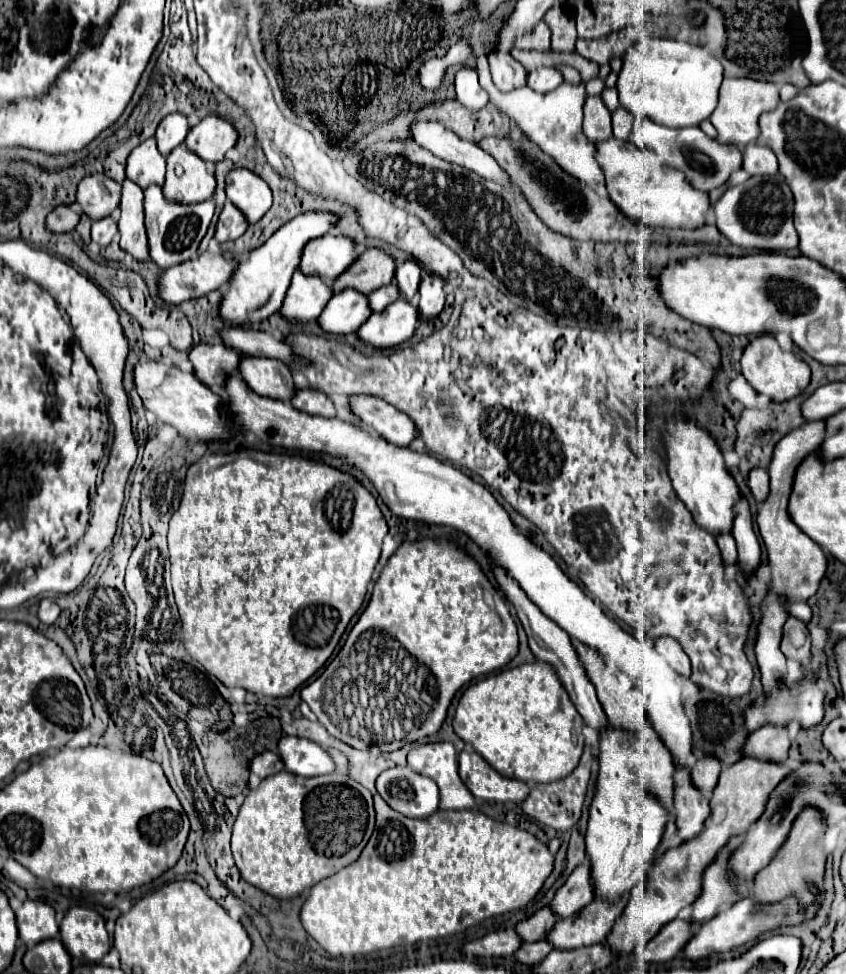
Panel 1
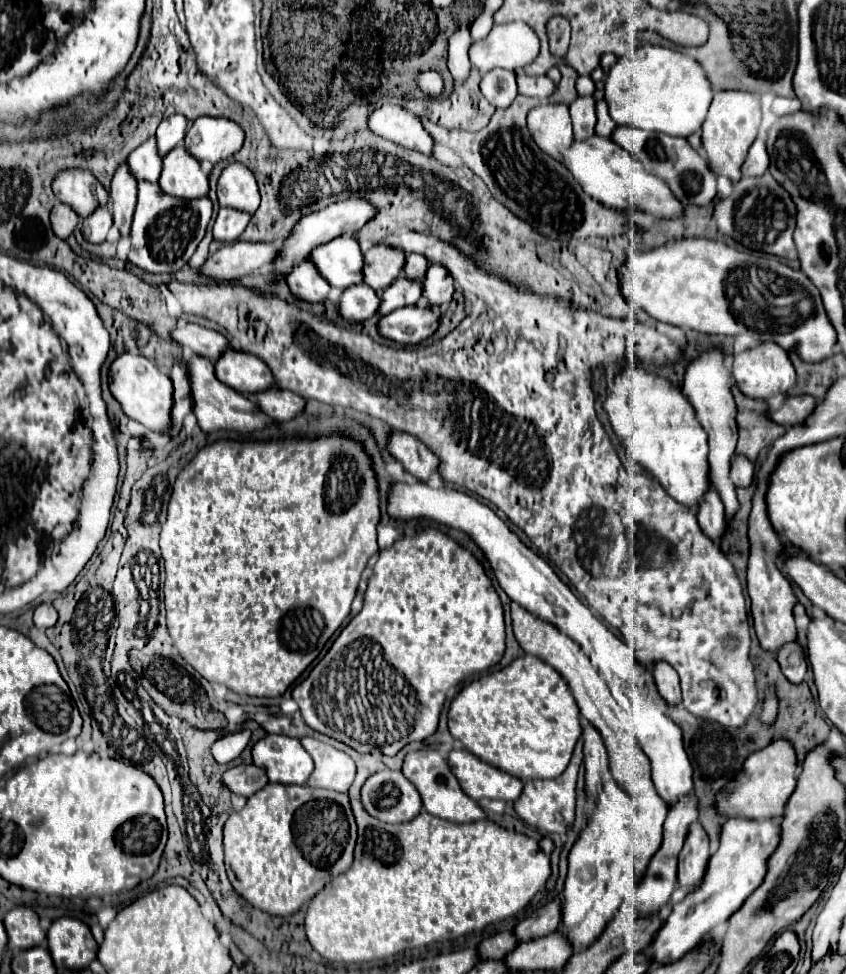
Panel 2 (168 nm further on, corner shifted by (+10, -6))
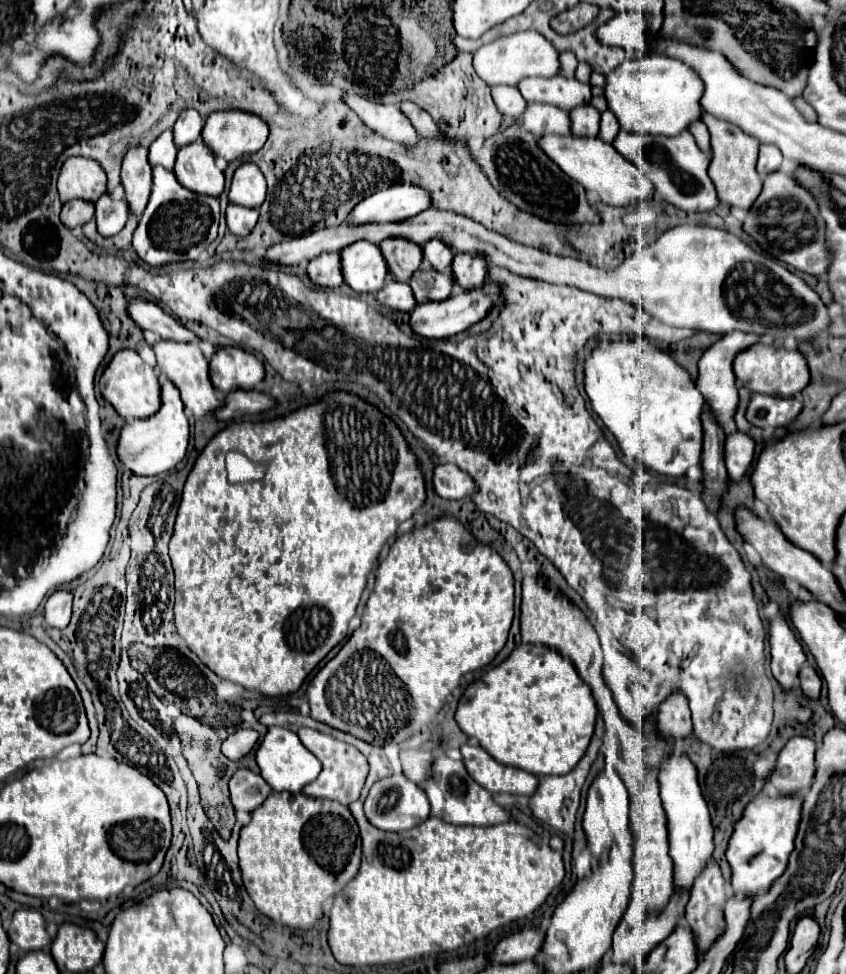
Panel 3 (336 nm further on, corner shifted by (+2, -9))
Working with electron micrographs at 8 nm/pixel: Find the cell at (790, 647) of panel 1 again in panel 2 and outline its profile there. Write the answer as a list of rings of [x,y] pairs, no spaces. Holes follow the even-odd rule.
[[[789,642],[779,648],[777,660],[781,664],[781,672],[793,684],[799,684],[807,672],[807,662],[803,656],[803,648],[799,642]]]

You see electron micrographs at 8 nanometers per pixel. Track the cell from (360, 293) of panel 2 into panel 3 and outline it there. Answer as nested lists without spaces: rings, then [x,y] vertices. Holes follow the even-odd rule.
[[[389,279],[387,285],[379,291],[379,301],[383,305],[399,309],[399,311],[411,311],[417,305],[409,283],[401,283],[401,281],[393,281],[393,279]]]

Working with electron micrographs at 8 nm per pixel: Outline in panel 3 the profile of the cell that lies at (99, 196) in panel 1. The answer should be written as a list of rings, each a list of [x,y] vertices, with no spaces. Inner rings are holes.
[[[73,157],[63,163],[57,187],[63,203],[71,199],[85,199],[95,203],[107,191],[105,183],[105,171],[97,161],[87,157]]]

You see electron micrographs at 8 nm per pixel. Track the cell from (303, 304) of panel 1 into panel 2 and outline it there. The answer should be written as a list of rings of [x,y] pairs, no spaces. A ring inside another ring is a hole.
[[[305,258],[299,266],[293,268],[293,272],[287,276],[287,284],[295,298],[313,304],[325,302],[331,290],[331,286],[319,276],[315,266],[309,262],[309,258]]]

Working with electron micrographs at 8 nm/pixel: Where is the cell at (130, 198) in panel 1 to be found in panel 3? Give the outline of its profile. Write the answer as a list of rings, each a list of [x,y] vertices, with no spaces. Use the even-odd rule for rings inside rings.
[[[131,147],[121,165],[121,183],[125,187],[125,199],[129,201],[131,213],[137,217],[143,213],[149,195],[151,195],[151,185],[153,185],[153,175],[151,175],[151,165],[147,159],[149,149],[147,147]]]

